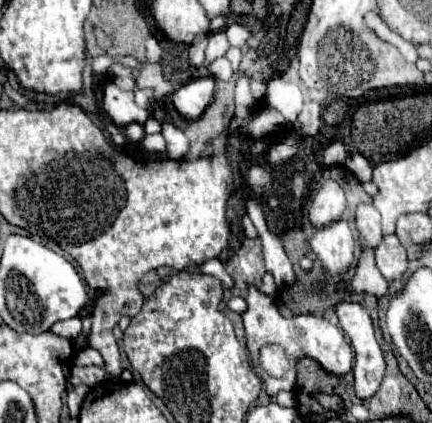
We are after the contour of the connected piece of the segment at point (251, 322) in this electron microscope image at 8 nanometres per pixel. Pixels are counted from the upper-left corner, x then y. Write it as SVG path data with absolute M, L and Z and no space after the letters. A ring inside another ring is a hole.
M250 286L250 290L248 290L246 304L248 304L248 308L242 314L244 328L246 328L246 346L250 350L256 374L262 378L262 382L266 386L268 396L276 396L280 390L294 390L296 358L302 358L302 356L310 356L310 358L318 360L322 364L322 368L326 372L330 372L330 374L346 374L346 372L350 372L350 368L352 368L352 348L350 348L348 340L344 338L342 330L338 326L330 324L326 318L316 316L316 314L302 314L302 316L294 316L290 320L282 318L282 314L278 312L274 300L260 294L258 288L254 288L254 286ZM270 344L280 344L280 346L284 346L288 350L290 370L282 378L272 378L260 368L260 350L264 346L270 346Z

